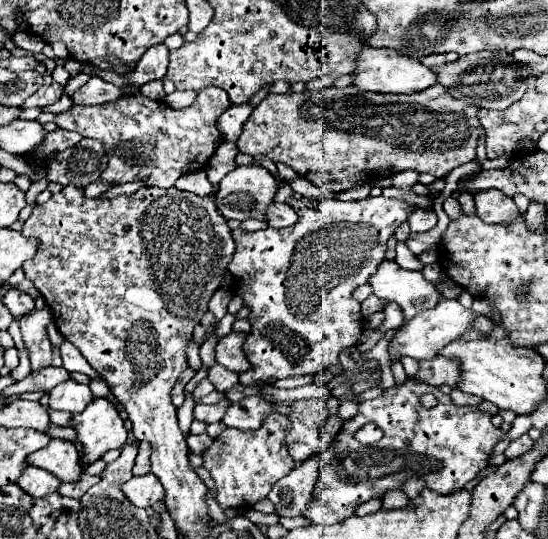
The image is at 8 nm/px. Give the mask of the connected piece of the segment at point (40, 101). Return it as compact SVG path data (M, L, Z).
M54 81L52 85L42 85L40 91L36 95L30 95L22 105L20 109L28 109L28 107L46 107L46 105L52 105L60 99L60 85Z

